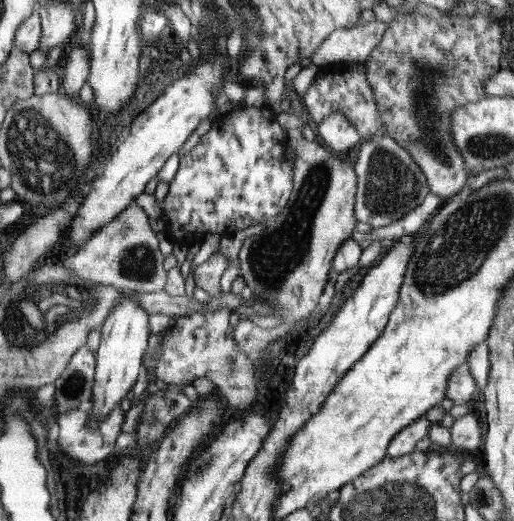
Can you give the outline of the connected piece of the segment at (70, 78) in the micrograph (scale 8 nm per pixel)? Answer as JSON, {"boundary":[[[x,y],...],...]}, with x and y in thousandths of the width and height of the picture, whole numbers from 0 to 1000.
{"boundary":[[[140,83],[142,94],[130,102],[125,123],[126,144],[119,173],[136,186],[152,186],[163,159],[171,155],[177,136],[175,98],[171,86]]]}

